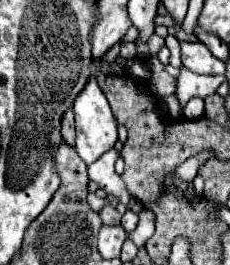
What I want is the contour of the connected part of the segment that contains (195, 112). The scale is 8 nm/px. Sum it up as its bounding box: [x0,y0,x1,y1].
[185,99,205,121]

